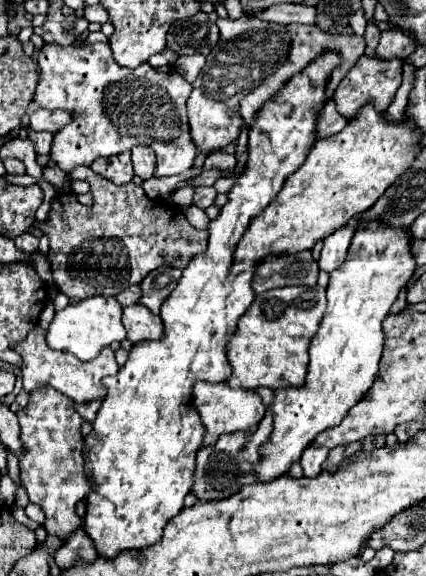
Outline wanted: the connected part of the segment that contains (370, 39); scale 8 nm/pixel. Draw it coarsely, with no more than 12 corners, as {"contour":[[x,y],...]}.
{"contour":[[375,20],[367,24],[365,54],[373,56],[379,42],[379,32]]}

